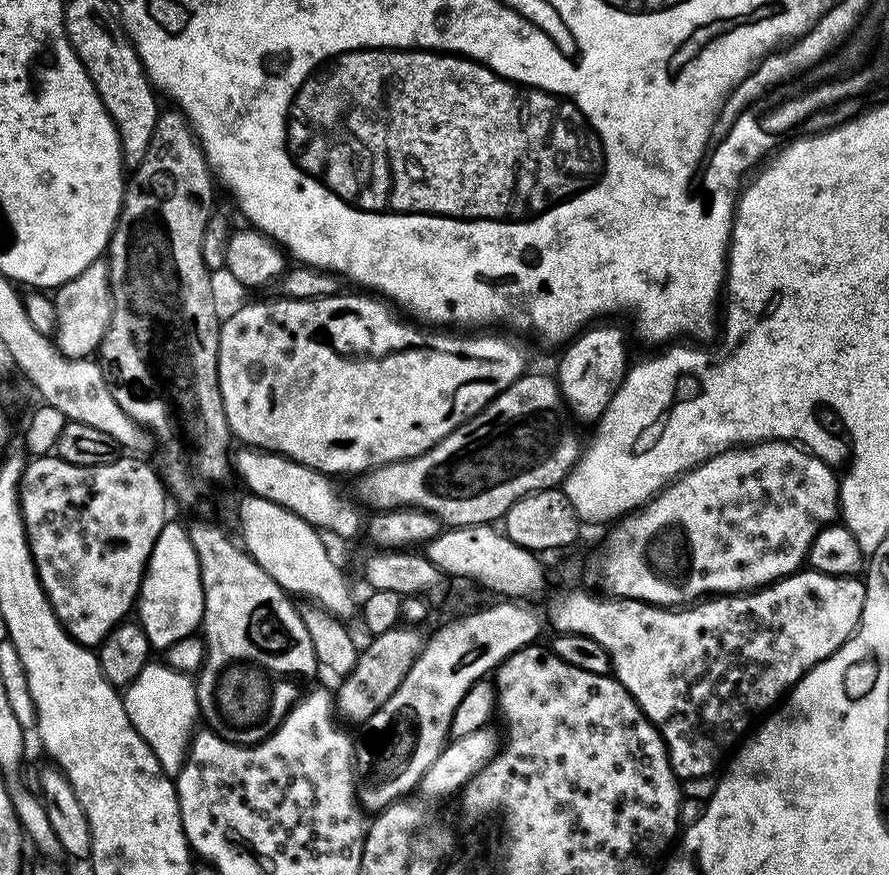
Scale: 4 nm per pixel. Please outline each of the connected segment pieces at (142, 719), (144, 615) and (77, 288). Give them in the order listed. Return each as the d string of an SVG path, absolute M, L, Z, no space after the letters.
M149 662L123 693L124 709L136 733L154 750L160 769L169 774L180 771L188 754L188 745L197 727L200 703L196 701L196 682L187 672L171 668L167 663Z
M168 521L159 529L146 566L143 588L137 599L138 623L151 643L161 650L193 635L204 618L204 584L201 582L200 560L186 528Z
M100 257L86 268L86 270L78 278L61 285L54 293L54 306L58 314L58 338L56 342L61 350L63 357L71 359L85 359L93 355L100 347L101 340L105 336L106 326L108 325L108 317L110 310L104 307L105 300L109 299L106 289L109 287L108 273L109 259Z

